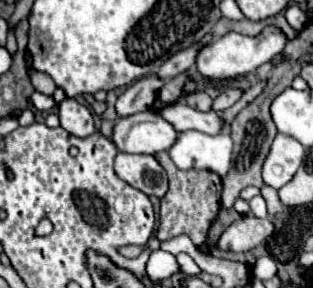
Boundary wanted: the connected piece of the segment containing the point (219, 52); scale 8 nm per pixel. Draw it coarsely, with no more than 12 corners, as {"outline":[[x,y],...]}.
{"outline":[[273,26],[255,38],[227,32],[201,46],[197,70],[209,80],[253,72],[283,52]]}

